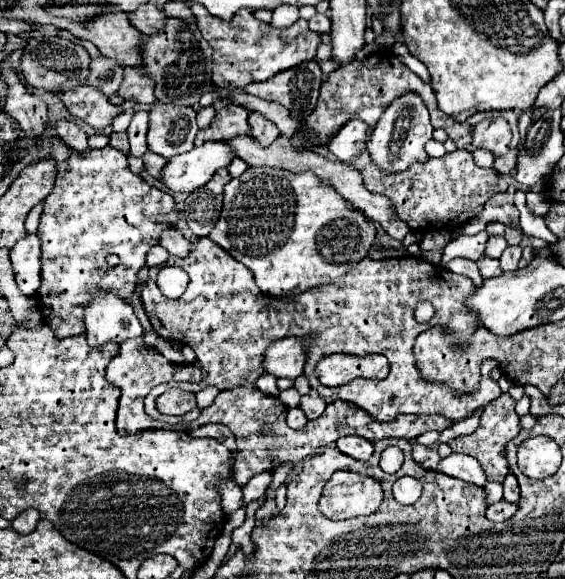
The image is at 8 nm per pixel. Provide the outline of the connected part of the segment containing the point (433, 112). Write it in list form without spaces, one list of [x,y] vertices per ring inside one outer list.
[[[378,51],[368,55],[364,61],[354,59],[354,63],[348,63],[346,67],[336,69],[334,73],[328,75],[328,79],[322,83],[320,87],[320,99],[318,99],[318,107],[312,111],[312,115],[306,117],[306,137],[304,135],[296,135],[296,145],[300,149],[312,149],[312,147],[320,147],[320,145],[328,145],[328,141],[342,129],[344,123],[348,123],[350,119],[360,119],[364,123],[368,123],[370,127],[374,127],[374,123],[378,123],[380,115],[386,111],[386,107],[398,97],[404,95],[406,91],[414,91],[418,95],[422,95],[422,101],[426,103],[428,111],[430,111],[430,121],[434,129],[444,129],[448,133],[448,137],[458,145],[458,149],[466,149],[466,145],[470,145],[472,141],[472,131],[468,127],[468,123],[456,123],[454,119],[450,119],[446,113],[442,113],[438,109],[436,103],[436,95],[432,91],[432,87],[428,83],[424,83],[416,73],[412,73],[404,63],[400,63],[392,53],[388,51]]]

